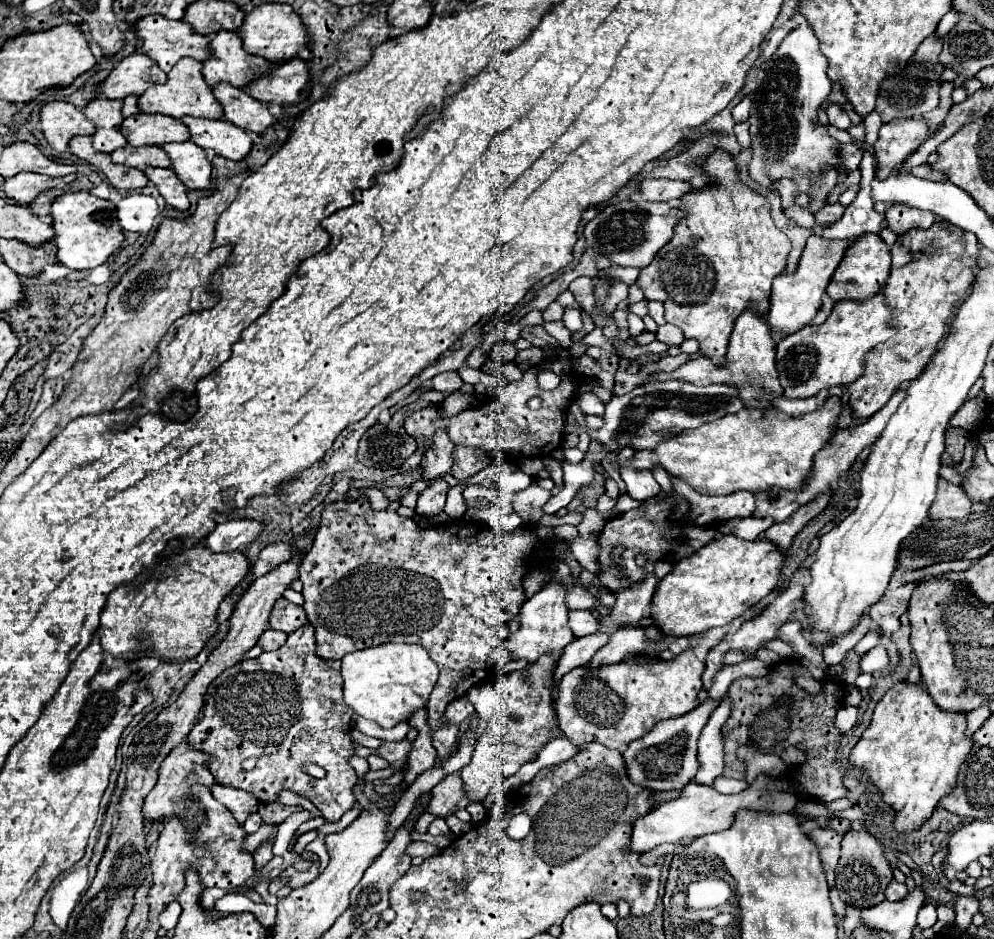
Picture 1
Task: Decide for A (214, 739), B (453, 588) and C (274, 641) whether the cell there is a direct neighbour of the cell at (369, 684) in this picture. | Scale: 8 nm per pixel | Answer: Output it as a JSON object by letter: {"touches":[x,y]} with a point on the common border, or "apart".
{"A":{"touches":[342,689]},"B":{"touches":[406,643]},"C":"apart"}

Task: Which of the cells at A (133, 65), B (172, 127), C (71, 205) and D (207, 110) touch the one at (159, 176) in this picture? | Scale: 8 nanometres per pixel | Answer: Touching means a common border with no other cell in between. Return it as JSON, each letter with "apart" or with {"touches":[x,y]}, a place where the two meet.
{"A":"apart","B":"apart","C":"apart","D":"apart"}

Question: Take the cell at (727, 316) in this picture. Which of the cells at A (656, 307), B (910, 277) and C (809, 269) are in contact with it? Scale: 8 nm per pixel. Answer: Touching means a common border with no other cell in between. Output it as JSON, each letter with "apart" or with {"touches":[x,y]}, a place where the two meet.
{"A":{"touches":[663,305]},"B":"apart","C":{"touches":[770,292]}}

